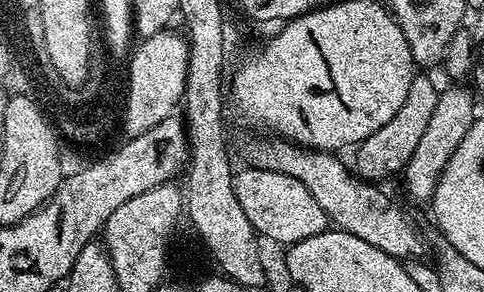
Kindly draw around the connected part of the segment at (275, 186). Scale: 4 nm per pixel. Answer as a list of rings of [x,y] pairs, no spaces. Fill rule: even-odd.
[[[238,168],[233,179],[235,199],[239,199],[243,215],[247,215],[251,227],[262,238],[270,237],[282,247],[288,247],[303,239],[311,239],[311,235],[319,235],[330,224],[323,207],[315,203],[315,195],[311,195],[299,179],[291,179],[291,175],[283,175],[279,171],[244,168]]]

